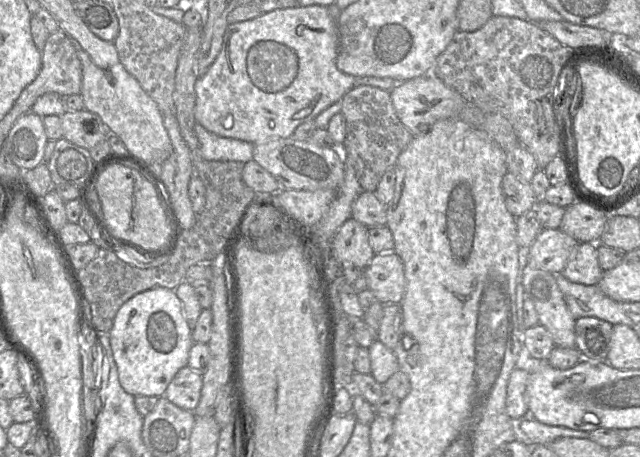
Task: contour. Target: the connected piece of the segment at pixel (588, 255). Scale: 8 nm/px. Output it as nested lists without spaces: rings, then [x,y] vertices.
[[[579,242],[561,273],[571,282],[597,285],[603,275],[598,261],[597,243]]]

